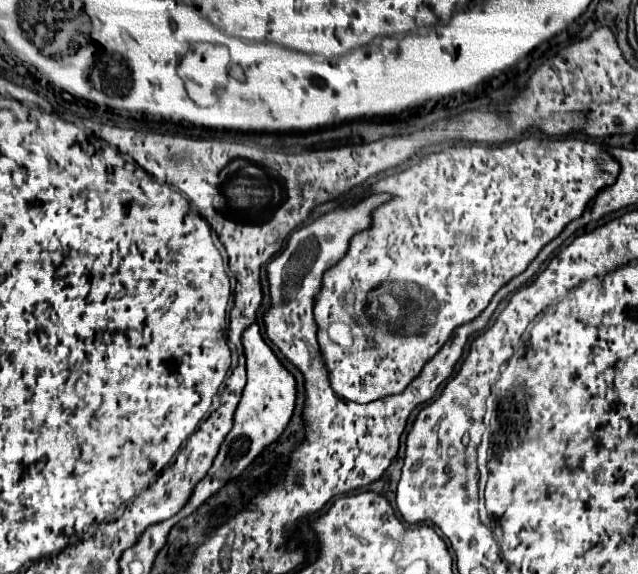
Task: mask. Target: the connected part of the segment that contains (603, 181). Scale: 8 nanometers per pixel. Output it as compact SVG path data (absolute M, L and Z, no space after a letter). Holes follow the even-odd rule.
M523 136L515 142L486 146L447 146L427 154L418 164L405 168L403 172L375 182L363 196L387 192L393 196L393 200L373 210L371 226L351 238L347 254L335 264L335 268L325 272L325 286L321 286L321 292L315 296L313 304L317 342L327 368L329 384L335 394L357 404L369 404L385 396L401 394L403 388L421 372L421 366L425 366L427 360L443 348L455 328L475 320L505 282L521 274L537 252L557 238L571 220L583 216L585 208L599 190L615 184L617 174L619 162L603 144L577 140L575 136ZM391 280L415 282L417 286L433 292L437 300L437 316L427 334L403 336L391 332L387 326L373 326L369 322L365 314L367 294L381 282ZM331 324L341 324L347 330L349 344L337 344L333 338L329 338L327 330Z

